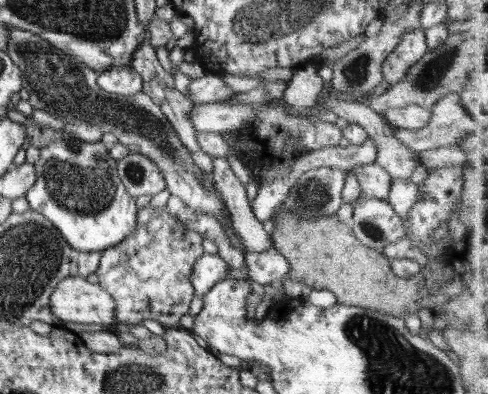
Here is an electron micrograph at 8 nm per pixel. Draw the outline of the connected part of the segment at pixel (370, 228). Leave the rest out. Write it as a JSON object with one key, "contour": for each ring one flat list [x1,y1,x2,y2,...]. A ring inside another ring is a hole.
{"contour":[[363,193,353,201,350,225,361,244,382,251,387,244,406,238,404,221,388,200,379,200]]}

